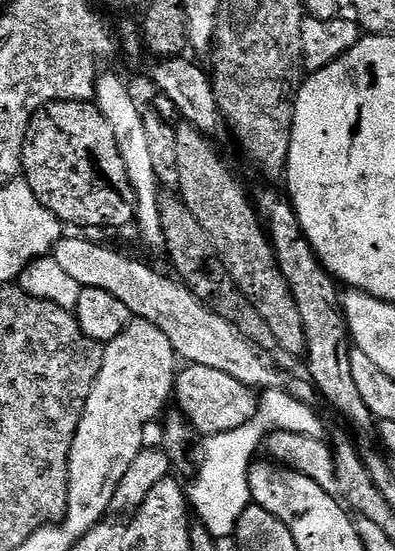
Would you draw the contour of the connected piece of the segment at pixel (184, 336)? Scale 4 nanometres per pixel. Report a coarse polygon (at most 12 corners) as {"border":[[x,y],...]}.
{"border":[[86,238],[52,257],[156,324],[183,363],[245,386],[282,371],[173,277]]}

